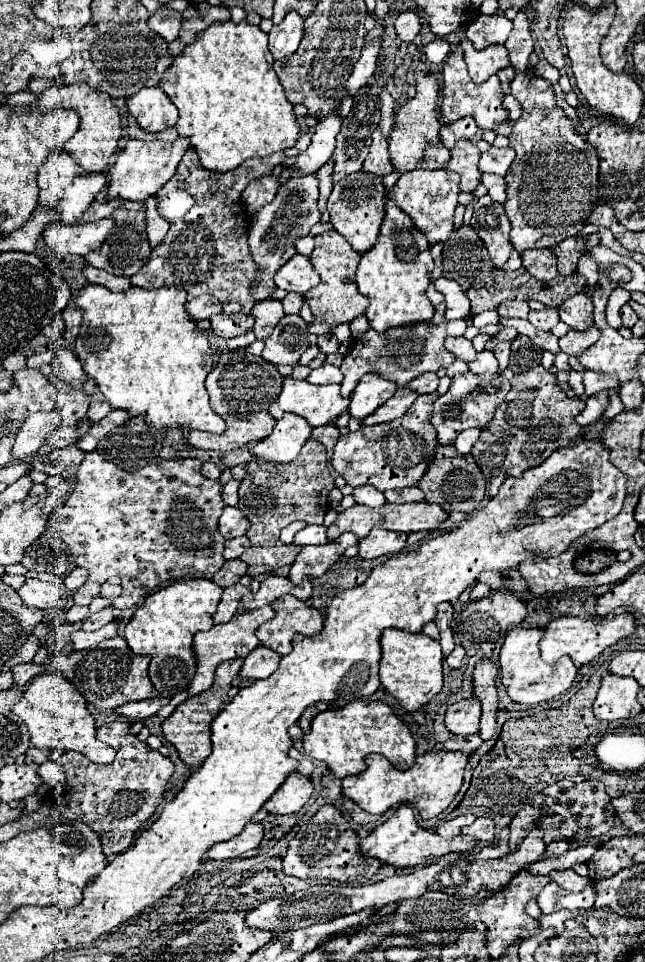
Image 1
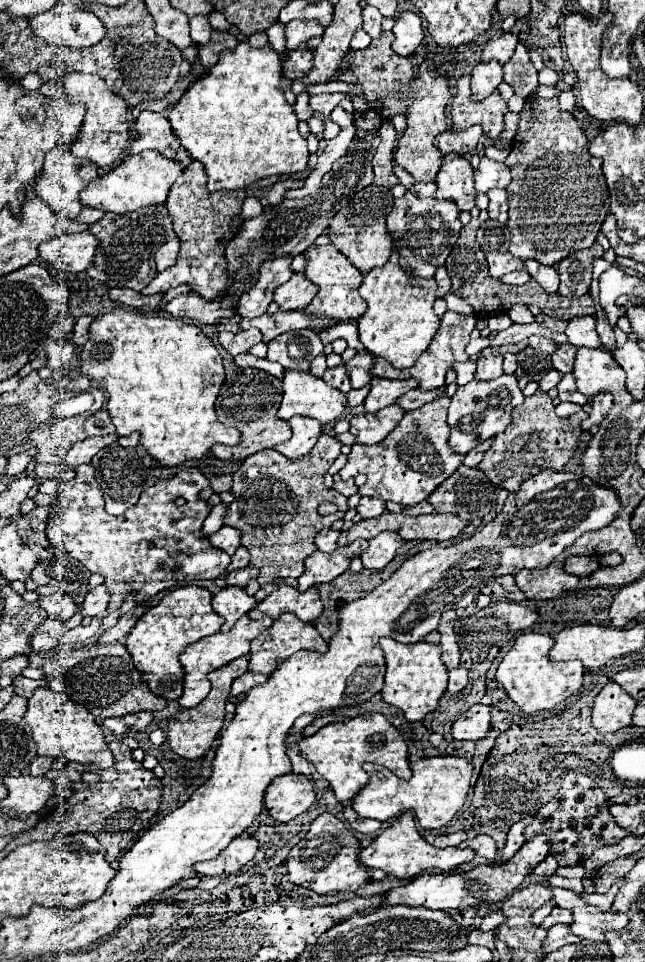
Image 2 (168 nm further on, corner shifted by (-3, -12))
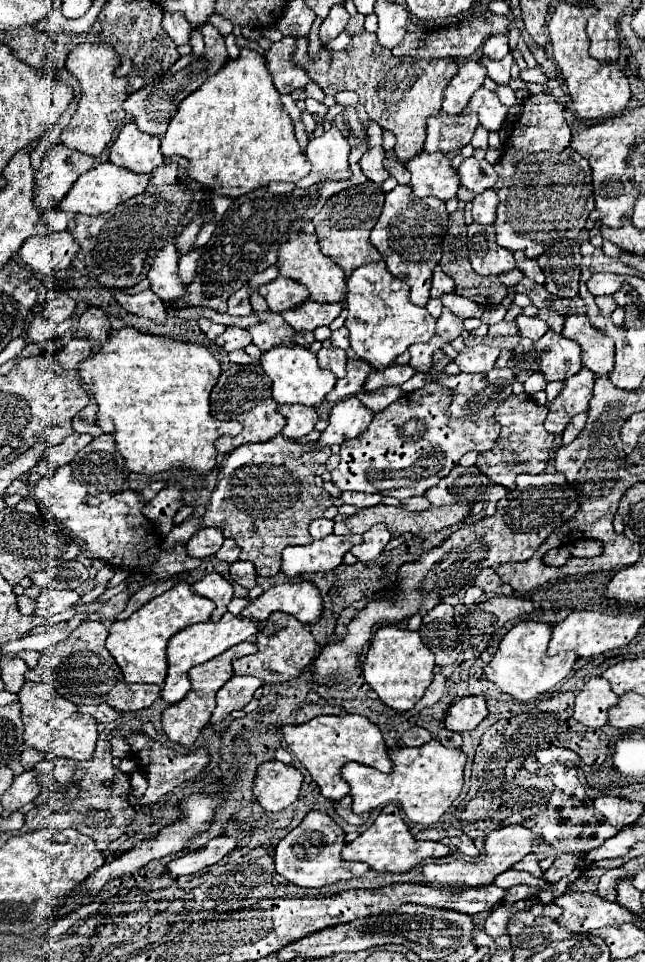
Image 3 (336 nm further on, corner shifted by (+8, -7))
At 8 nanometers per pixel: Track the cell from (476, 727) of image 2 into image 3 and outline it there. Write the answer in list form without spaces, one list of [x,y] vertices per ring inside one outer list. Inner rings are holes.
[[[468,695],[462,697],[460,701],[456,701],[446,717],[444,717],[444,725],[448,731],[456,731],[456,733],[464,733],[464,731],[472,731],[476,729],[488,715],[488,707],[484,697],[476,697],[476,695]]]

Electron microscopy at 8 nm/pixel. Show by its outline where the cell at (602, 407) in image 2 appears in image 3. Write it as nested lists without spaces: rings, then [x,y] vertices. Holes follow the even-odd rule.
[[[582,367],[576,375],[566,379],[562,393],[550,403],[550,413],[544,421],[546,431],[562,433],[574,415],[586,413],[592,397],[592,387],[594,373],[586,367]]]

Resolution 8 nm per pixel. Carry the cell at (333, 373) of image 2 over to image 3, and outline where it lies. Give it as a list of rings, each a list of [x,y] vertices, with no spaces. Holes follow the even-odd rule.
[[[322,347],[316,357],[322,369],[330,369],[338,379],[346,377],[346,359],[348,359],[346,351],[336,347]]]

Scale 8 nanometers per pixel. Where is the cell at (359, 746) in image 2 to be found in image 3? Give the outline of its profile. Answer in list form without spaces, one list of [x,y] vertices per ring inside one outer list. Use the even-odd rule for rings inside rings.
[[[322,715],[302,725],[284,725],[282,735],[290,751],[318,783],[320,793],[330,801],[340,801],[348,793],[348,785],[342,777],[342,767],[348,761],[360,761],[382,773],[392,773],[394,769],[382,739],[382,731],[364,715]]]

